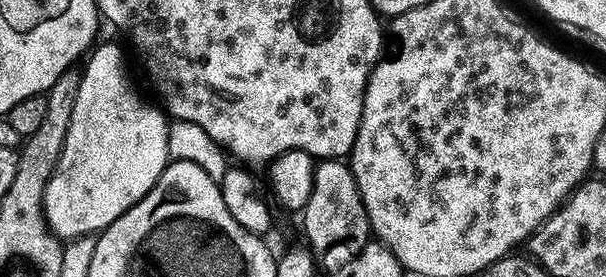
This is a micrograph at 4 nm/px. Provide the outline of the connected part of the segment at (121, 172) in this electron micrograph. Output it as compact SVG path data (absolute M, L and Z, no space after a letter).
M100 43L92 48L91 54L84 60L86 63L81 71L75 110L71 113L71 125L67 125L67 141L59 153L59 161L45 190L45 219L54 235L62 241L93 237L104 231L150 191L171 159L170 120L166 112L157 105L148 107L133 92L125 76L125 59L120 49L113 43Z

